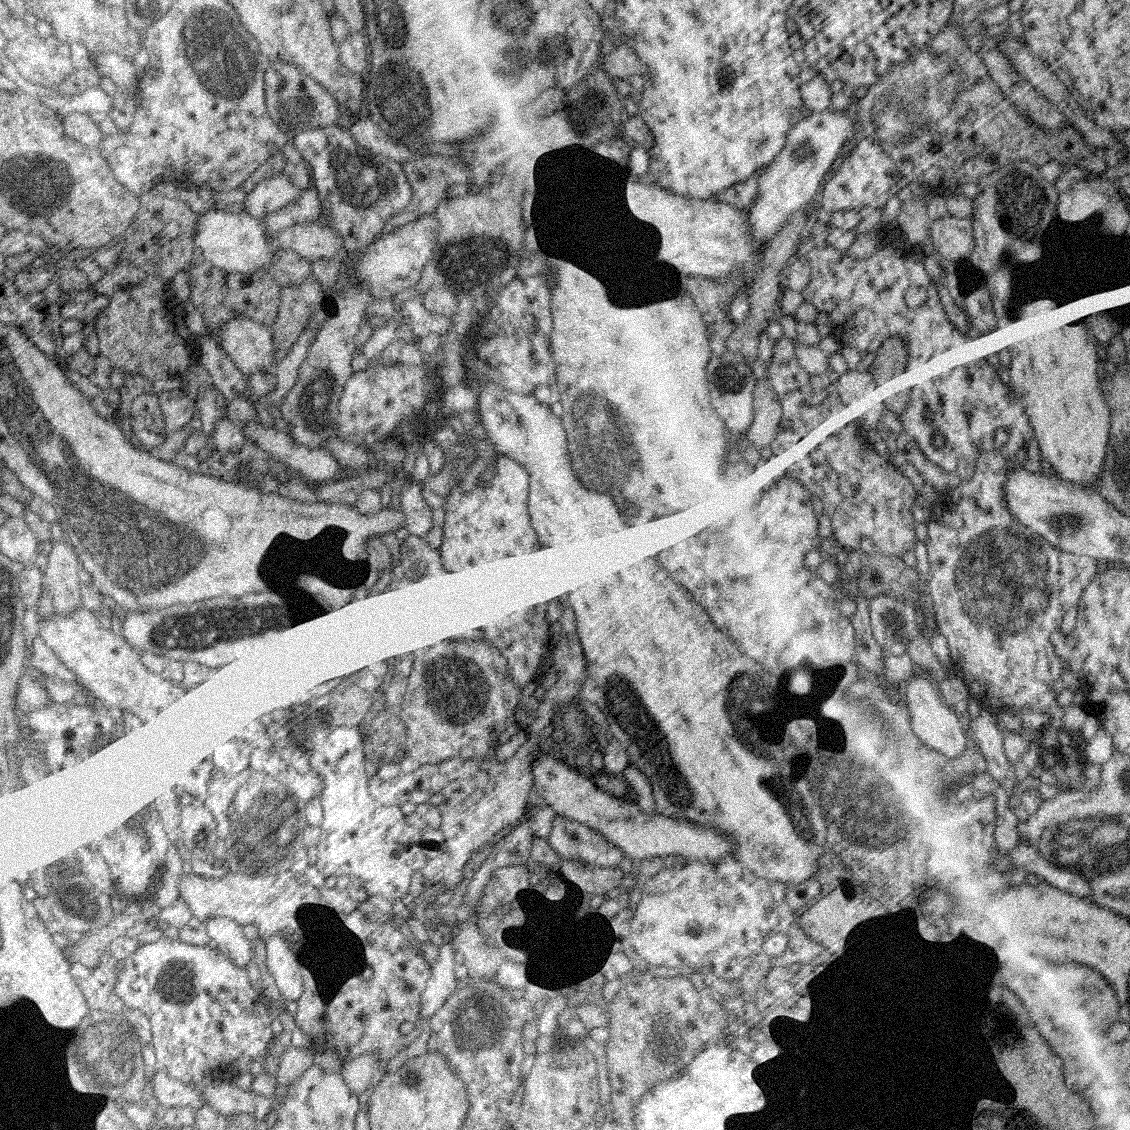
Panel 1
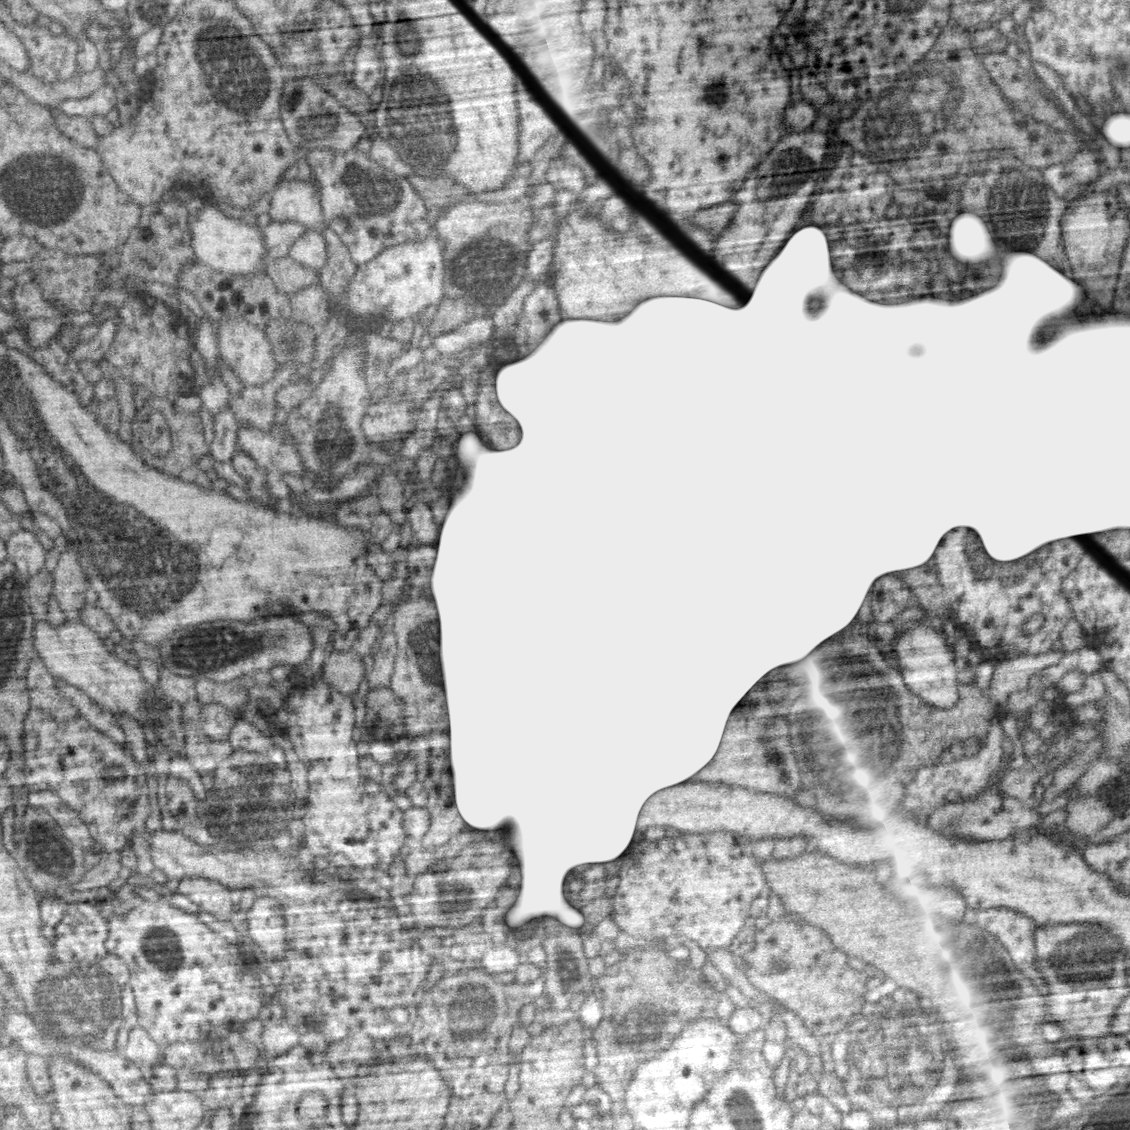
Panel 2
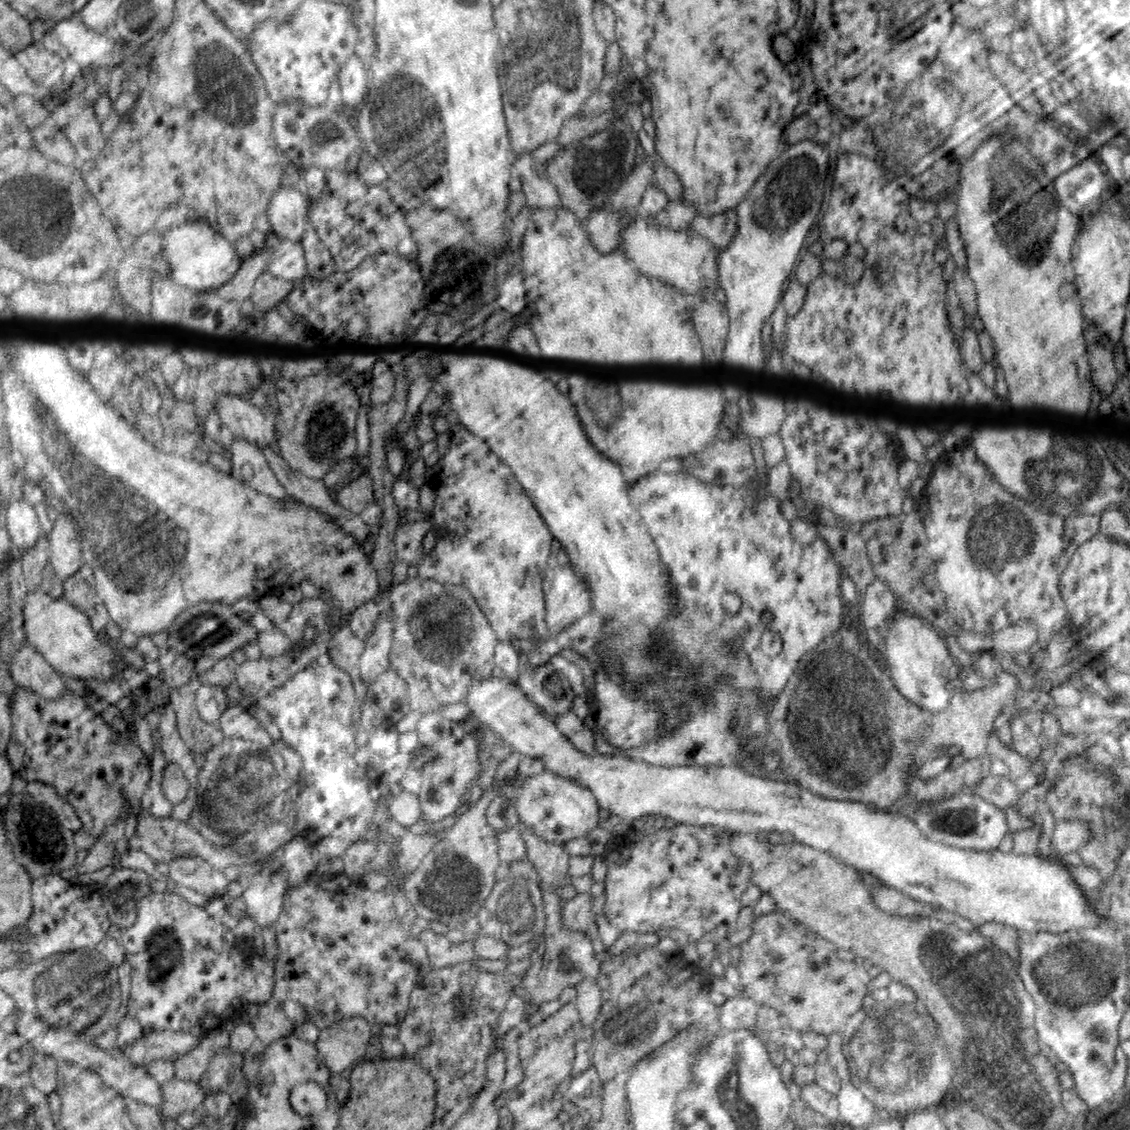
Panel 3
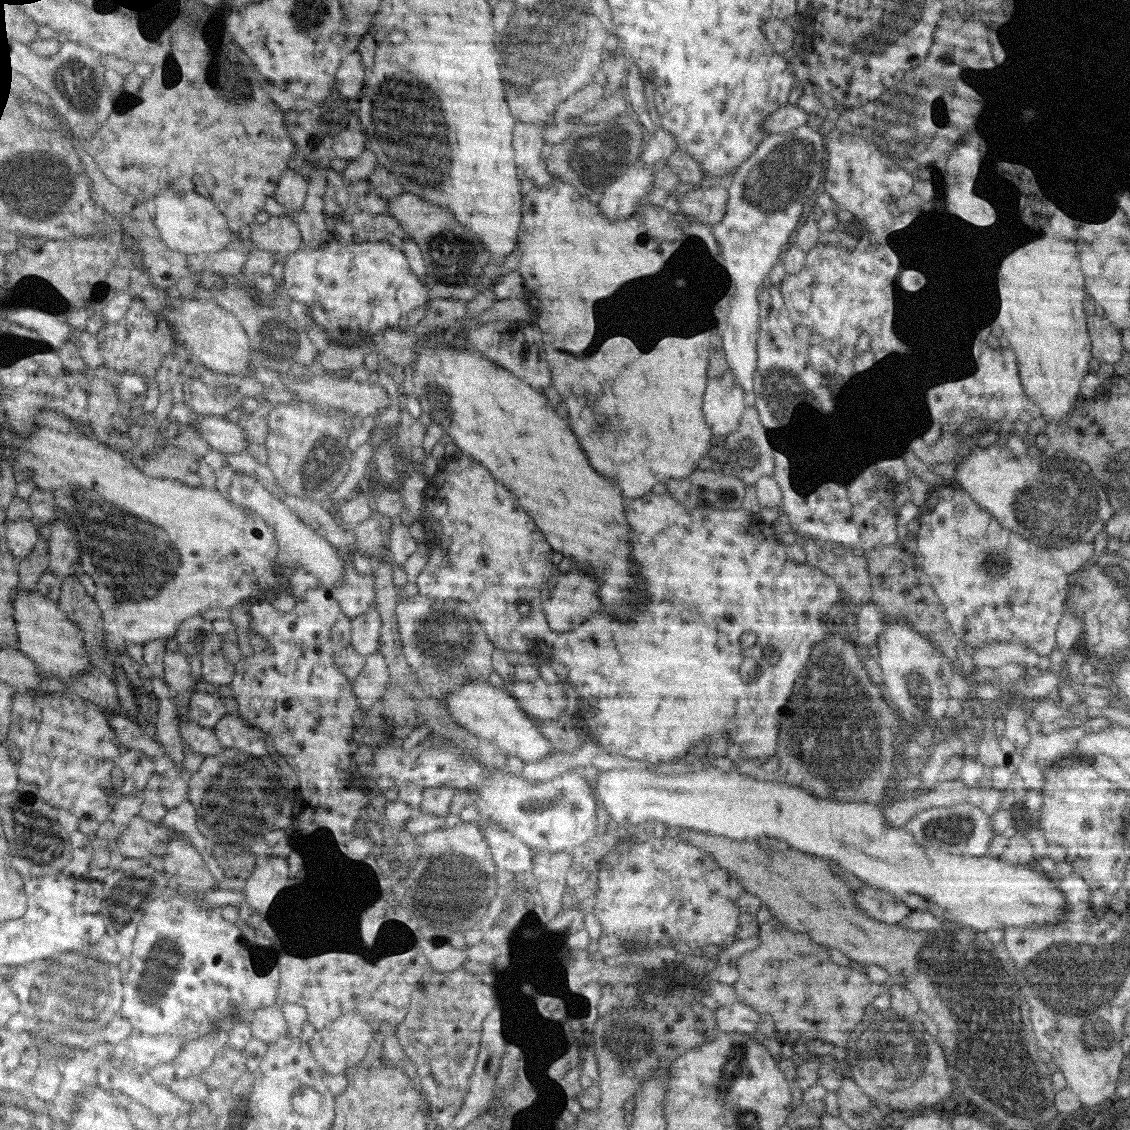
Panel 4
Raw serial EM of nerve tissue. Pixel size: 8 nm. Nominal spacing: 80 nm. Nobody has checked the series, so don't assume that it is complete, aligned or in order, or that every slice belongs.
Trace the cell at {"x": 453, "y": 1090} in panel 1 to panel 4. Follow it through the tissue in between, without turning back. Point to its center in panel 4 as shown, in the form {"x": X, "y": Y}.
{"x": 380, "y": 1127}

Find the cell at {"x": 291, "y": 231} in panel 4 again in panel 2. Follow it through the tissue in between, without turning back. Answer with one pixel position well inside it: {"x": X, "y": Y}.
{"x": 311, "y": 251}

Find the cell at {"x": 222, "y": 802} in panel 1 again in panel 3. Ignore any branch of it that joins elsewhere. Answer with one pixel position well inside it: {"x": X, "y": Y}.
{"x": 201, "y": 738}

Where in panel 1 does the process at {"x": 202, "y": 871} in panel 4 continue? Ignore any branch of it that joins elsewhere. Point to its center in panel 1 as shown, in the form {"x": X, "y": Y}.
{"x": 229, "y": 935}

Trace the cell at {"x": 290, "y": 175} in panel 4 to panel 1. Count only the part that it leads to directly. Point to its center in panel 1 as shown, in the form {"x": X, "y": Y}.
{"x": 273, "y": 192}

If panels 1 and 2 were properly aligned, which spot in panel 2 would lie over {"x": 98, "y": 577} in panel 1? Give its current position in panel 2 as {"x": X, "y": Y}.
{"x": 108, "y": 597}

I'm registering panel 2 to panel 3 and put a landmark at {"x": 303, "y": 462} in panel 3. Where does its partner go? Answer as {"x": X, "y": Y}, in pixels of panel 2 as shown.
{"x": 310, "y": 482}

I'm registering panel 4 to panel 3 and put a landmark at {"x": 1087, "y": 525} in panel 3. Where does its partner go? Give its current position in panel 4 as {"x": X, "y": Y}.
{"x": 1084, "y": 553}

